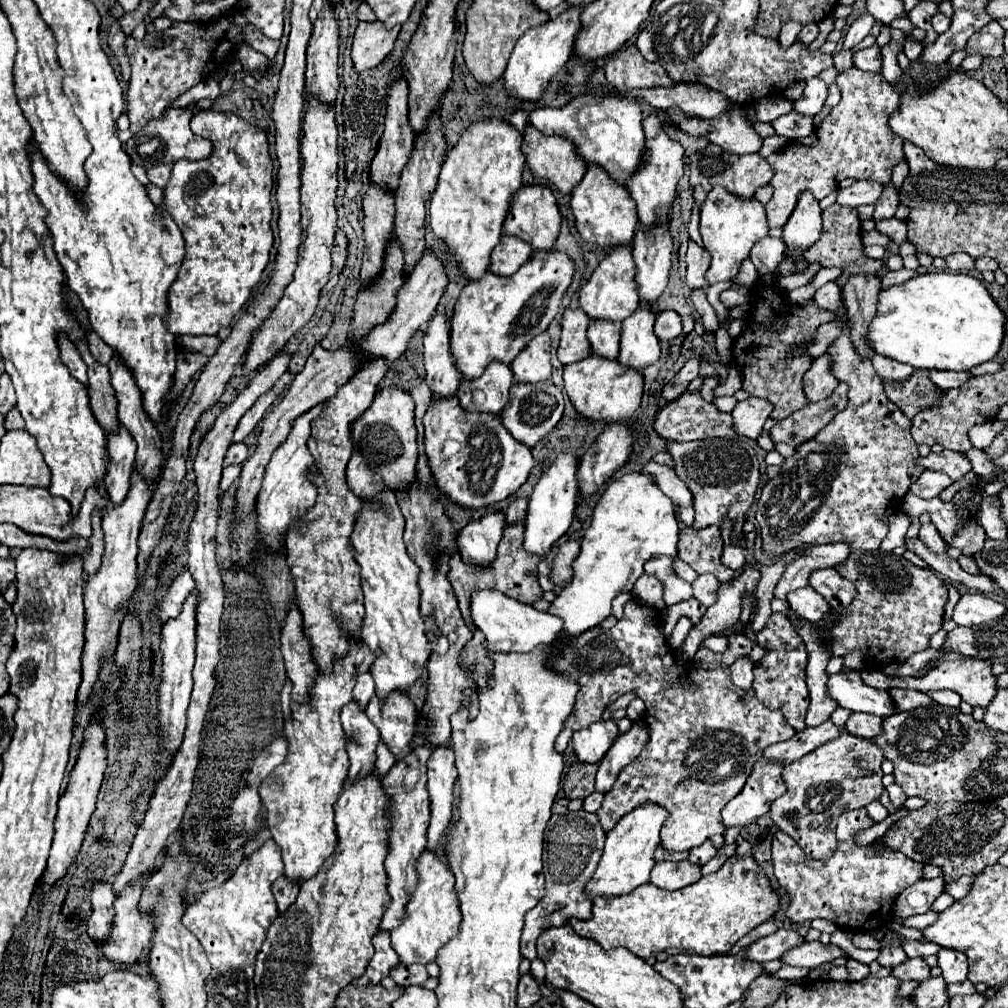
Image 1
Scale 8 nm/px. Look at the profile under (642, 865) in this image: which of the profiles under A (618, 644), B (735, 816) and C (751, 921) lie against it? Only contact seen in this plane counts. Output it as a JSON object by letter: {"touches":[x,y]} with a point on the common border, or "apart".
{"A":{"touches":[638,807]},"B":"apart","C":{"touches":[620,895]}}

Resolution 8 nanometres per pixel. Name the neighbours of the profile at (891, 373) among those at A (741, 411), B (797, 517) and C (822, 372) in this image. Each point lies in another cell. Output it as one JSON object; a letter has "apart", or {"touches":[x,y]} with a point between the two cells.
{"A":"apart","B":{"touches":[875,370]},"C":"apart"}

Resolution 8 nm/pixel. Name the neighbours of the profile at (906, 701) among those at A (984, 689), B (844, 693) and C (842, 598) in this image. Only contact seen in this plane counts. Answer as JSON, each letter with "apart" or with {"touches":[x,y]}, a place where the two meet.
{"A":{"touches":[907,688]},"B":{"touches":[892,700]},"C":"apart"}

